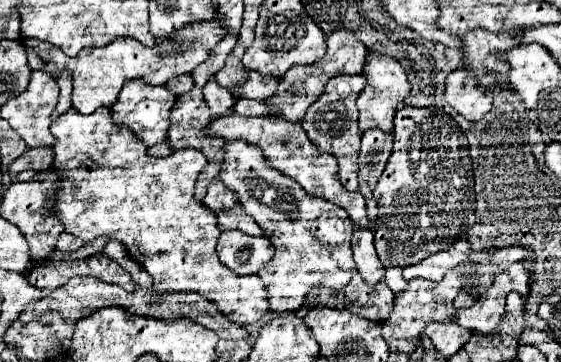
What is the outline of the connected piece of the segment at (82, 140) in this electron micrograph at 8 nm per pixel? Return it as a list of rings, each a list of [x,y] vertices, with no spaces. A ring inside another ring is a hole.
[[[71,108],[71,110],[67,110],[65,114],[61,114],[59,118],[53,120],[51,132],[53,132],[53,136],[55,136],[53,168],[57,170],[57,174],[61,174],[61,198],[57,198],[57,216],[61,216],[61,222],[63,222],[63,226],[65,226],[65,232],[69,232],[69,234],[81,238],[83,242],[89,242],[89,240],[93,240],[93,238],[97,238],[97,236],[107,236],[107,238],[111,238],[111,240],[119,240],[119,242],[127,248],[127,252],[131,254],[131,258],[133,258],[135,262],[139,262],[139,264],[151,274],[155,296],[163,296],[163,294],[167,294],[167,292],[197,292],[197,294],[201,294],[205,300],[213,302],[213,304],[217,306],[217,310],[219,310],[223,316],[227,316],[231,322],[235,322],[235,324],[239,324],[239,326],[247,326],[247,324],[259,322],[259,320],[269,312],[267,290],[265,290],[261,278],[255,276],[255,274],[253,274],[253,276],[237,276],[237,274],[233,274],[225,264],[221,264],[221,260],[217,258],[216,245],[221,233],[217,226],[217,218],[215,218],[215,214],[213,214],[209,208],[205,208],[203,204],[199,204],[199,202],[193,198],[195,180],[197,180],[199,172],[207,166],[205,156],[203,156],[201,152],[197,152],[197,150],[177,150],[177,152],[173,152],[173,154],[169,154],[169,156],[165,156],[165,158],[151,158],[151,156],[147,156],[147,146],[145,146],[141,140],[137,140],[137,136],[133,136],[131,130],[117,128],[117,126],[111,124],[109,108],[95,110],[95,112],[89,114],[89,116],[83,116],[83,114],[79,114],[75,108]]]

